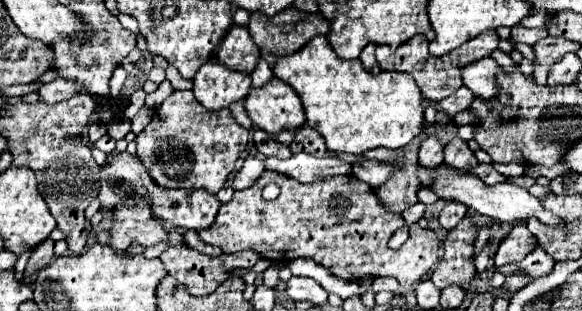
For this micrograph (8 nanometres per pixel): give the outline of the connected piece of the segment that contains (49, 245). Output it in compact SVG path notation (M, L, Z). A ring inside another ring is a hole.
M46 239L44 243L40 243L34 251L32 251L32 257L28 259L28 265L26 265L26 271L24 271L24 277L32 277L36 271L40 271L42 267L50 265L52 263L52 257L54 257L54 241L52 239Z

